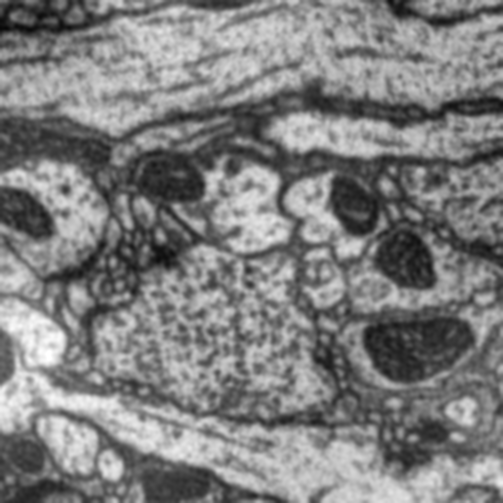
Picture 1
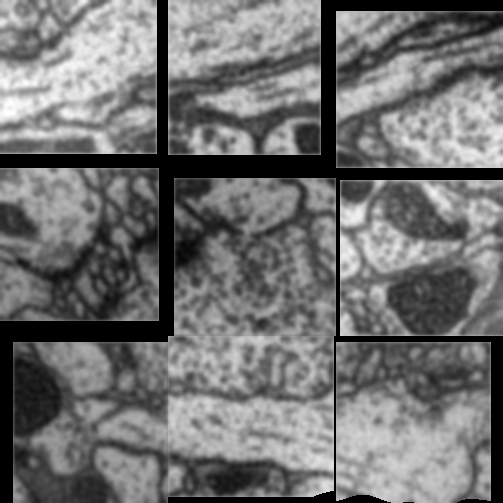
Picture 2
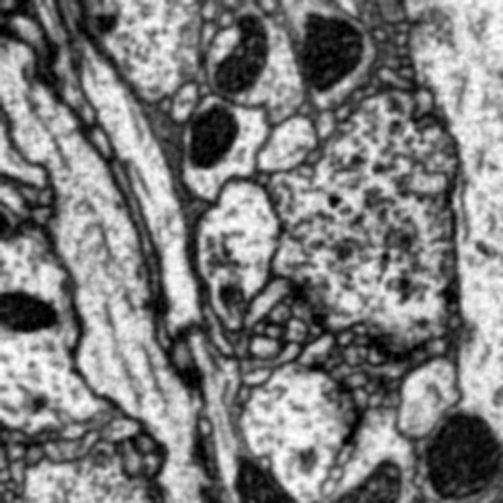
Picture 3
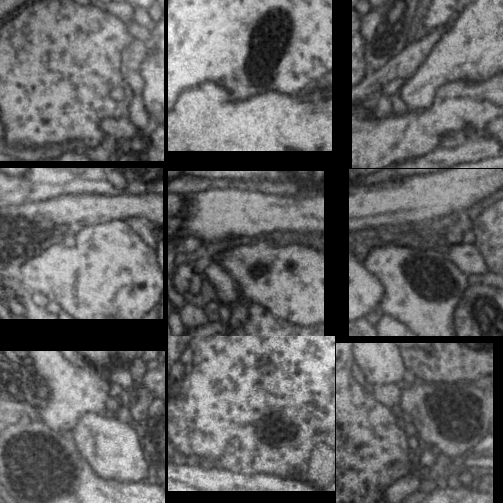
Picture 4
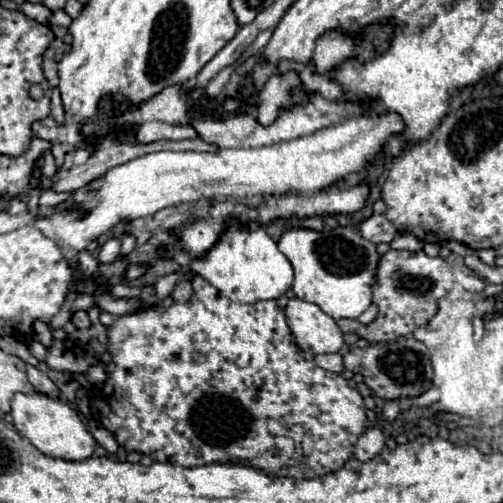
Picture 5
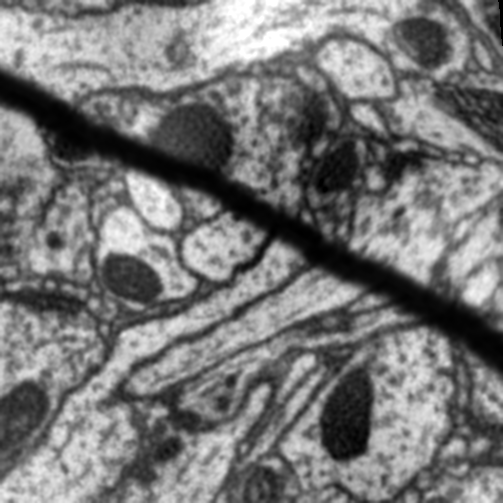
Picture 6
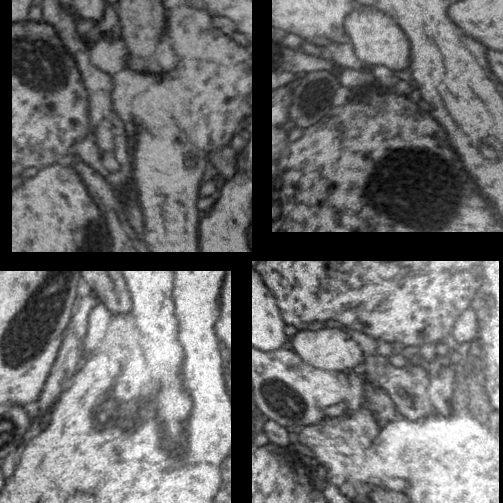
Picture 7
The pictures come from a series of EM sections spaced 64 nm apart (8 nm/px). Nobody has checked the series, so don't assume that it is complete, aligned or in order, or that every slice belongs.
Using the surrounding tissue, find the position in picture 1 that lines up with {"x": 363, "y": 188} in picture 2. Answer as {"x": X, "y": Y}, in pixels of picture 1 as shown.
{"x": 371, "y": 230}

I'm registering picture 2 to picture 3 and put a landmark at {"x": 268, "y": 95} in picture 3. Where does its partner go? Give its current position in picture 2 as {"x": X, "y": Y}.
{"x": 386, "y": 237}

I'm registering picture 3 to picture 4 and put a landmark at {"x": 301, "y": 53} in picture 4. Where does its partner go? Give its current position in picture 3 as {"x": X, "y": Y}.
{"x": 34, "y": 279}

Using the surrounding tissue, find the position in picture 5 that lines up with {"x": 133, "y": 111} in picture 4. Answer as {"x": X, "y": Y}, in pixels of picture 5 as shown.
{"x": 51, "y": 109}

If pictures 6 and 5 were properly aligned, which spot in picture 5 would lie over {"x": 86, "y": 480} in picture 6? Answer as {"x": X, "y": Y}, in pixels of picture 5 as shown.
{"x": 419, "y": 46}

